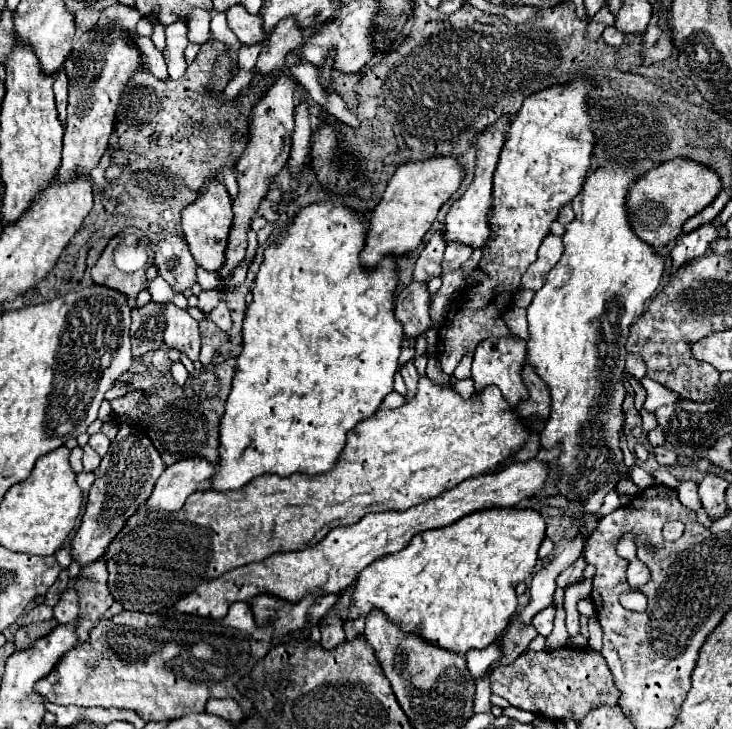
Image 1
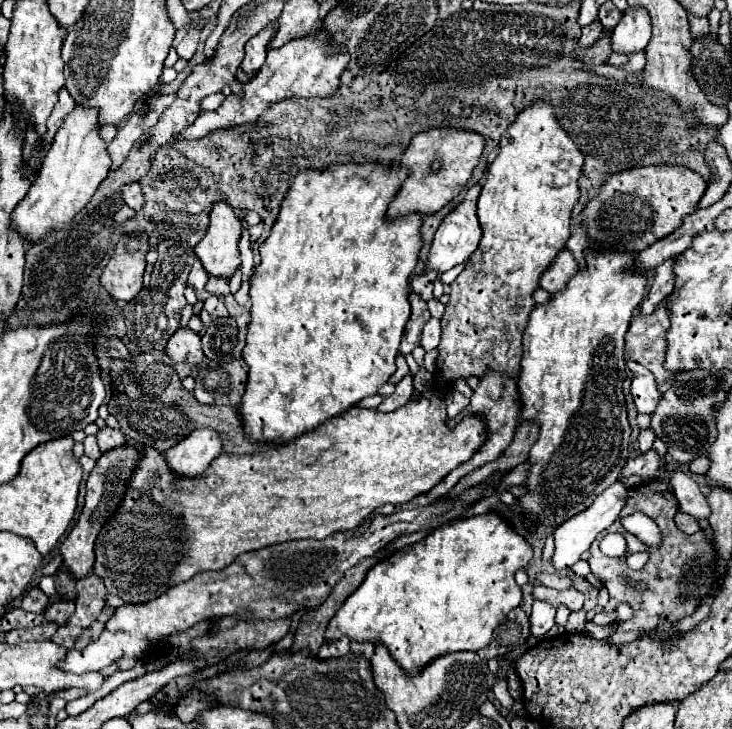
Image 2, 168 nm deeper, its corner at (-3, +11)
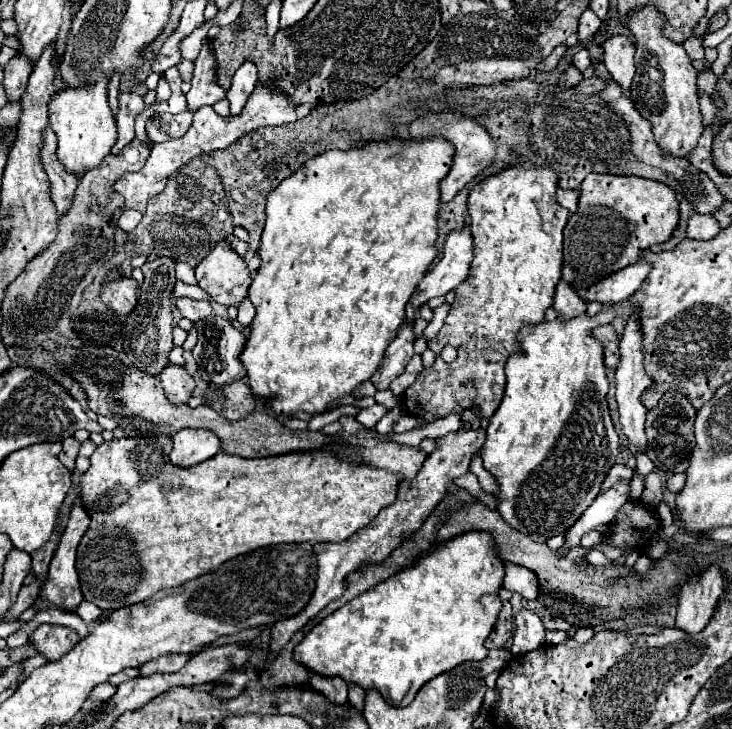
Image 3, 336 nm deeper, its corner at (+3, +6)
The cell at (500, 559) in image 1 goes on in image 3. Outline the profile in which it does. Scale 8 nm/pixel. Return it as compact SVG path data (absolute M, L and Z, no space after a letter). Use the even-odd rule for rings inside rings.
M463 533L463 537L455 537L455 541L447 541L447 545L437 545L423 553L411 569L391 575L387 581L367 589L367 593L361 593L323 619L305 635L303 643L299 643L295 659L303 661L311 671L331 677L339 675L347 683L357 683L363 689L375 687L387 701L405 707L429 679L463 661L481 661L487 657L485 639L493 631L503 607L497 595L501 583L503 559L491 549L491 537L487 537L487 533Z

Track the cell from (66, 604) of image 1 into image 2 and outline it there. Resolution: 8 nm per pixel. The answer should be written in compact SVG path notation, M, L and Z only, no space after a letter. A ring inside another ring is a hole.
M65 600L53 602L43 614L43 622L55 622L55 624L63 626L63 624L67 624L69 616L73 614L73 608L75 608L73 602L65 602Z

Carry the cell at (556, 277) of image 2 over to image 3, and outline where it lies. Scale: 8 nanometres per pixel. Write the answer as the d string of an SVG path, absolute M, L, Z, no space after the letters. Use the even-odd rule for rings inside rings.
M559 281L555 287L555 297L553 297L553 309L561 319L571 319L577 315L583 315L587 311L587 305L581 301L581 297L567 285L567 281Z

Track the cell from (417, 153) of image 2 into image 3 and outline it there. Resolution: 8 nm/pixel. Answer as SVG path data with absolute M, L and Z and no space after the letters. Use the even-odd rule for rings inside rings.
M443 113L443 115L425 115L421 119L417 119L415 123L411 123L409 127L411 139L413 141L423 141L427 137L435 137L441 135L447 141L453 143L455 147L455 155L453 155L453 165L447 173L447 177L441 181L441 203L449 203L473 177L477 177L477 173L481 169L485 169L493 157L495 157L495 143L491 141L491 137L487 135L485 127L475 123L469 117L461 117L461 115L453 115L453 113Z

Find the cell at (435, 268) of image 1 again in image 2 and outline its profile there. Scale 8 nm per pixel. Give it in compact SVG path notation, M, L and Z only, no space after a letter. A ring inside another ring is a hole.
M423 272L419 278L411 280L411 290L417 292L417 296L421 296L425 302L429 302L433 298L433 284L437 280L435 272Z

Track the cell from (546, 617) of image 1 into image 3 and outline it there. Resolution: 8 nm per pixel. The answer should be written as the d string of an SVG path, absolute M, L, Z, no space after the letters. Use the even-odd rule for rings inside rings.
M521 609L515 615L515 637L513 637L513 655L523 655L545 645L545 627L537 613Z

